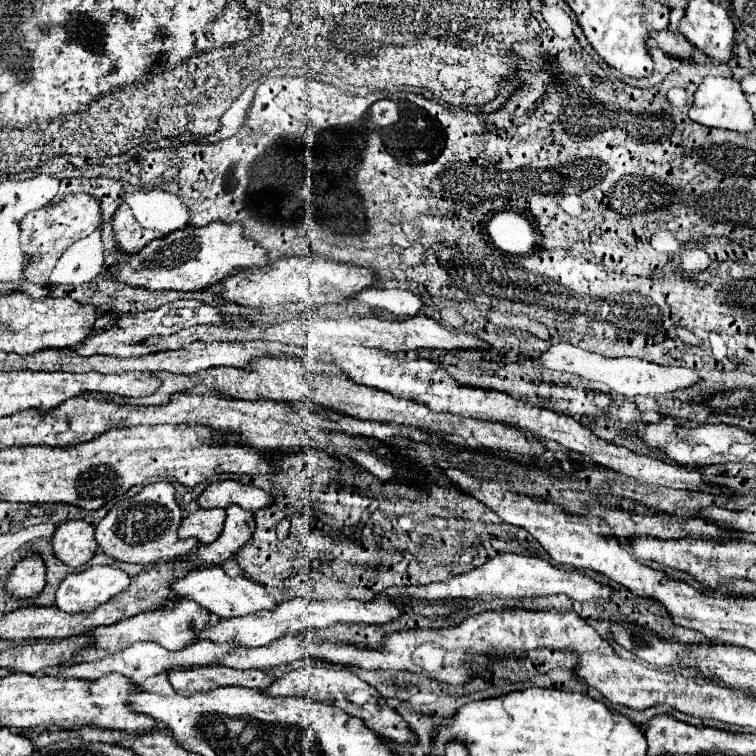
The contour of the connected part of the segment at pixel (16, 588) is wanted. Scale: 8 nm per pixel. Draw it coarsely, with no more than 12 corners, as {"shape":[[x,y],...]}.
{"shape":[[27,553],[7,575],[15,599],[37,597],[45,587],[45,563]]}

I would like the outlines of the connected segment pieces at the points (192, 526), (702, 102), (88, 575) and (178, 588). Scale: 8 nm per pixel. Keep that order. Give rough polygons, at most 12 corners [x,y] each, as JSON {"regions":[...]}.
{"regions":[[[197,509],[179,537],[213,543],[223,531],[223,509]],[[705,77],[689,119],[749,133],[751,105],[735,79]],[[111,565],[67,575],[55,597],[65,613],[93,611],[129,585]],[[221,567],[189,571],[173,591],[217,617],[279,601],[265,585]]]}

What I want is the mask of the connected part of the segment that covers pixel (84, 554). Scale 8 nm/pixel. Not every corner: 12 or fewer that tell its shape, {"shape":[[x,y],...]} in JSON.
{"shape":[[65,521],[53,551],[69,567],[85,565],[97,551],[95,527]]}

